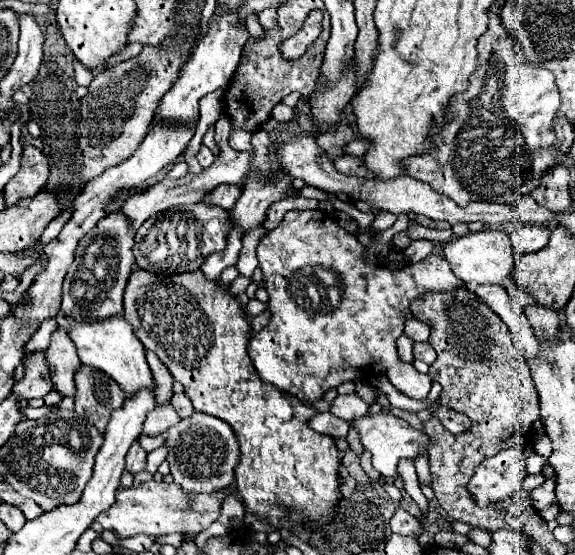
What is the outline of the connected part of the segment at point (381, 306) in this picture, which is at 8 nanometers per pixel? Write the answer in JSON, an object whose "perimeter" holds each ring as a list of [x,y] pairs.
{"perimeter":[[[320,210],[286,212],[282,222],[260,240],[256,256],[264,272],[264,288],[268,292],[266,310],[270,312],[270,322],[260,332],[252,334],[248,354],[264,382],[274,384],[302,402],[314,402],[320,400],[326,390],[348,380],[358,380],[362,372],[372,368],[374,372],[386,374],[402,394],[416,400],[428,398],[432,381],[412,364],[404,364],[398,358],[396,340],[404,332],[404,312],[410,308],[414,298],[426,292],[446,292],[462,284],[444,258],[430,254],[420,264],[406,264],[402,270],[390,270],[386,264],[370,266],[364,260],[364,246],[358,238],[342,230],[332,216]]]}

